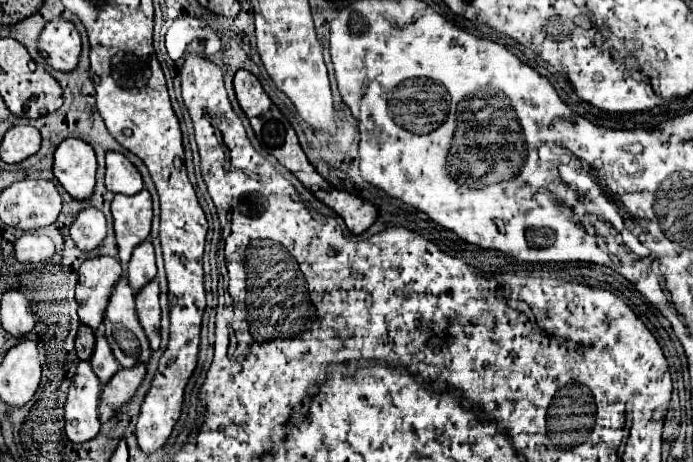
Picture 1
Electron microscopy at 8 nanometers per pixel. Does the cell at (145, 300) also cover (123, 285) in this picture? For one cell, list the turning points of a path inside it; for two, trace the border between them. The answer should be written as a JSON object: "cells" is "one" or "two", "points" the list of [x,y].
{"cells":"two","points":[[136,291],[135,306],[138,321],[140,321],[140,325],[144,328],[153,352]]}

